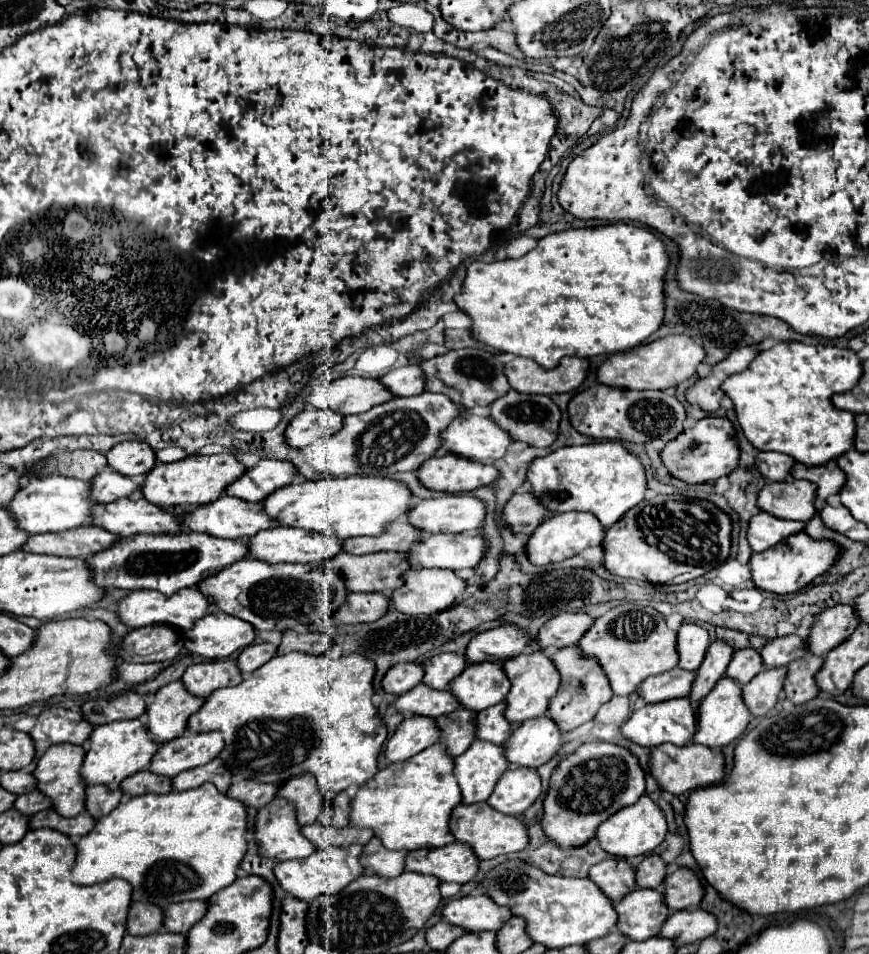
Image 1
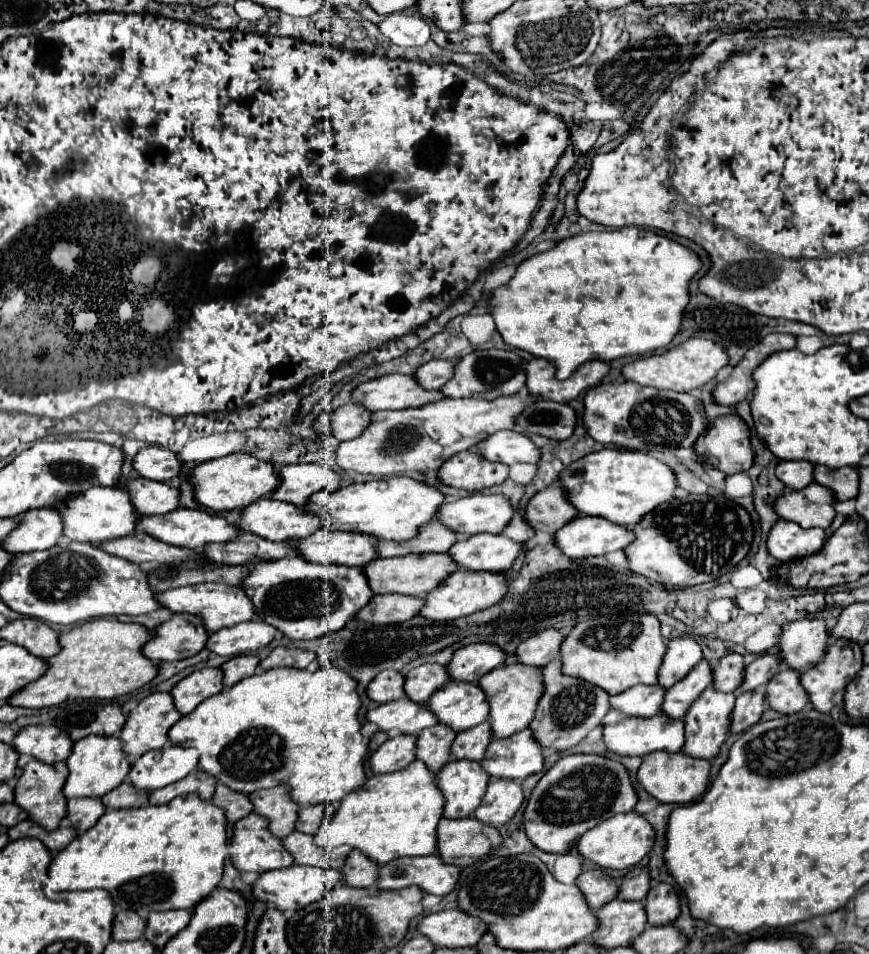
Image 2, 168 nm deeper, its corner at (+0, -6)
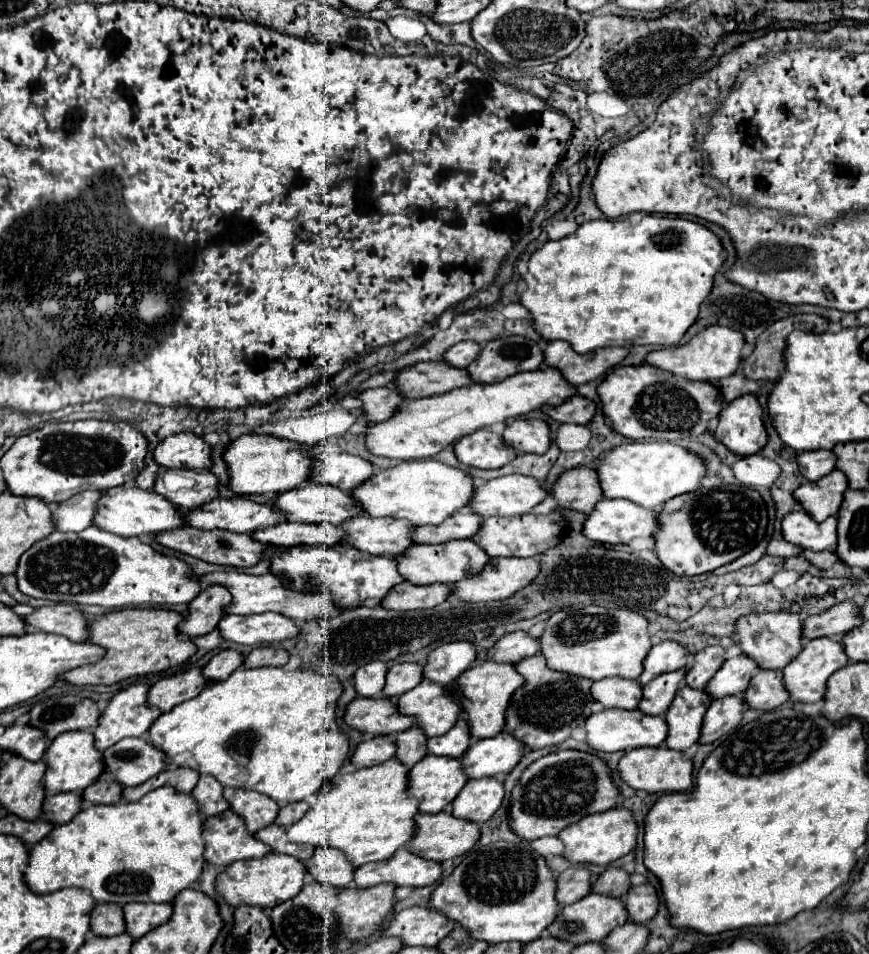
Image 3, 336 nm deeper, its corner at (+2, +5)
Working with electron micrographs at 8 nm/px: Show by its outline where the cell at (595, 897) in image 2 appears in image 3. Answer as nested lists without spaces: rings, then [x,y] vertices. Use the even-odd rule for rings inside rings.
[[[570,866],[558,876],[558,902],[574,904],[592,892],[592,872],[584,866]]]

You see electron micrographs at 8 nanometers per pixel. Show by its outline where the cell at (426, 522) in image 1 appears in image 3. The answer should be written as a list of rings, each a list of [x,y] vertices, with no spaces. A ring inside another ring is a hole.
[[[502,476],[474,488],[468,508],[482,518],[528,514],[548,492],[530,476]]]

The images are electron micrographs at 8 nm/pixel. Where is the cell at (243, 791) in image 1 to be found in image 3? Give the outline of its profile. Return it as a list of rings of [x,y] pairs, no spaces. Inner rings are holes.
[[[208,774],[200,776],[196,788],[192,790],[192,796],[200,804],[200,810],[204,816],[218,816],[218,814],[230,810],[230,804],[224,798],[222,784]]]

